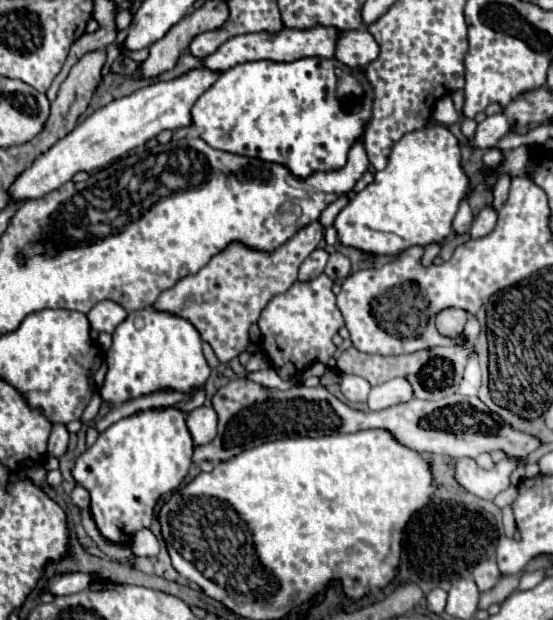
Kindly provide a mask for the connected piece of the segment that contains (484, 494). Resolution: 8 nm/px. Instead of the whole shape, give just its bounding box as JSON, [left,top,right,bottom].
[453,457,521,499]

